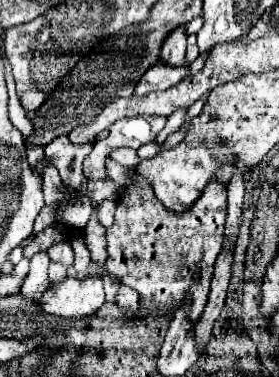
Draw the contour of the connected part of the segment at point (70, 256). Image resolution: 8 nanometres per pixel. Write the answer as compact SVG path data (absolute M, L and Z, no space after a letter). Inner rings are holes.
M58 241L58 243L50 245L48 255L50 255L52 261L58 261L58 263L62 263L66 267L70 267L72 261L74 261L74 251L72 251L72 245L68 241Z

